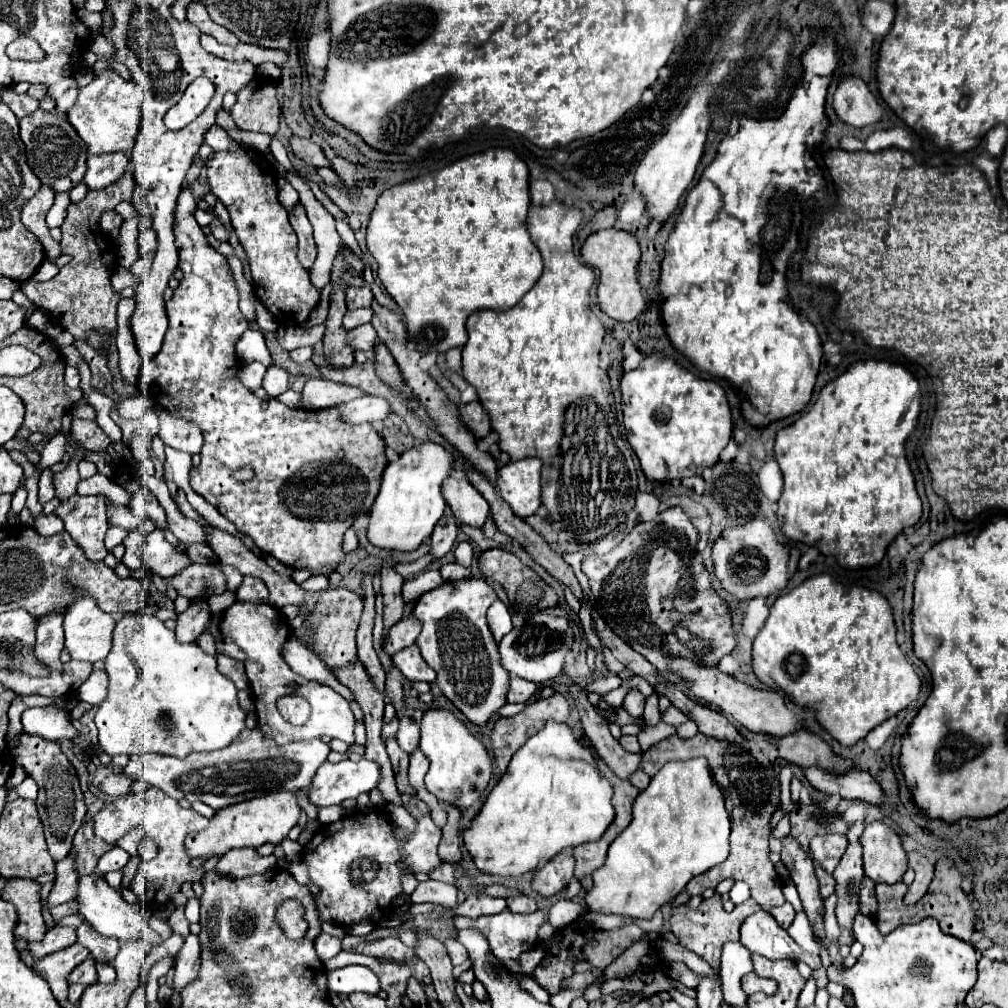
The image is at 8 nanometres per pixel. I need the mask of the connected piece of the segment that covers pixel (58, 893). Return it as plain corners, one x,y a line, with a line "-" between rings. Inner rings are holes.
68,855
66,859
56,863
56,875
58,875
56,883
54,883
54,887
52,887
52,891
48,893
48,899
46,899
48,909
52,909
60,903
72,901
74,895
76,895
78,875
74,871
74,855

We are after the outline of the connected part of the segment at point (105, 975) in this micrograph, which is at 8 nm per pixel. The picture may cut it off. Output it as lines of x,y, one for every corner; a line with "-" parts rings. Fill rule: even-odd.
96,963
96,971
101,983
112,983
116,980
116,971
110,964

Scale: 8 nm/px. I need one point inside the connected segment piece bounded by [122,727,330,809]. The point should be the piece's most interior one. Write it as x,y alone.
254,766

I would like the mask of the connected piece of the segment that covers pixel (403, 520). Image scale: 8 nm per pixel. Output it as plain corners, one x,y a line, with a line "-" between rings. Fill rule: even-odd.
422,443
420,449
408,449
396,463
390,463
382,475
380,493
370,507
370,523
366,537
368,541
386,551
414,551
424,539
432,535
434,525
446,509
446,501
440,493
442,481
450,475
452,455
436,445

